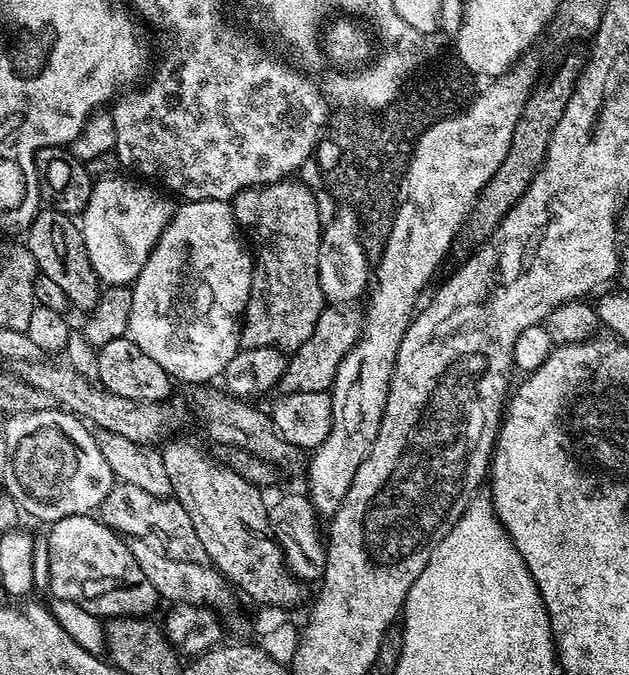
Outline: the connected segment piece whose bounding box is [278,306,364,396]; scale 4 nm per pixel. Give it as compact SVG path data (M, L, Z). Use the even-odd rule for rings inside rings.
M328 306L320 313L314 332L289 357L283 376L279 380L278 390L281 395L296 393L318 393L331 389L337 376L342 358L351 350L363 328L363 311L354 306Z

